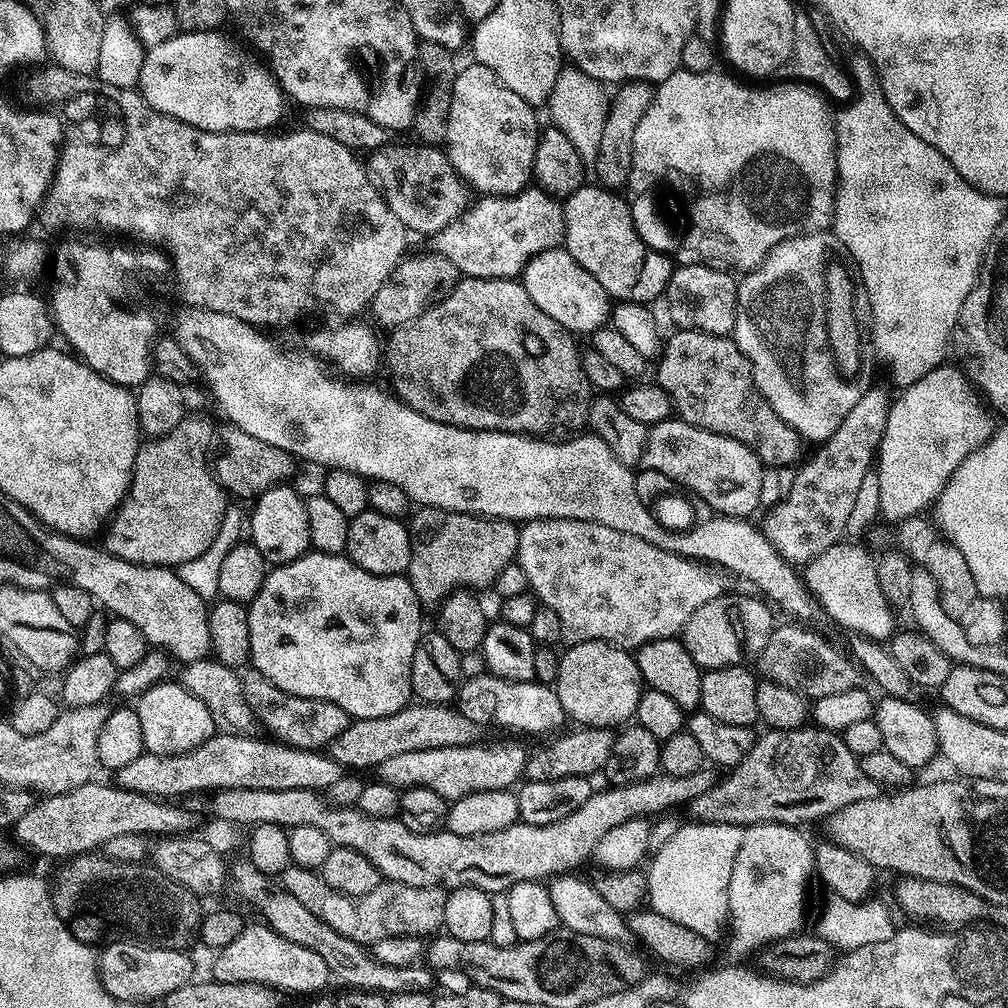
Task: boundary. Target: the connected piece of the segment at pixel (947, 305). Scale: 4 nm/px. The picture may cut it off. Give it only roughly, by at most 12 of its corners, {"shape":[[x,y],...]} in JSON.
{"shape":[[894,114],[834,116],[834,233],[897,389],[950,353],[1006,219]]}

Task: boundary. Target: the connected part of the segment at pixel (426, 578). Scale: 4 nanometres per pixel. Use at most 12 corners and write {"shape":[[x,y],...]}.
{"shape":[[417,507],[408,581],[421,605],[495,585],[511,520]]}

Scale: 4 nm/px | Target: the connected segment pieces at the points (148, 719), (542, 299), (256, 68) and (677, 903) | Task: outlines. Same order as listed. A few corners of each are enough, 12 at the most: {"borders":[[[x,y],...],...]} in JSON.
{"borders":[[[161,682],[134,707],[145,753],[180,755],[217,733],[183,683]],[[563,246],[522,283],[573,334],[609,323],[607,290]],[[220,30],[147,49],[139,95],[207,132],[283,118],[263,59]],[[691,823],[651,857],[646,900],[716,942],[744,828]]]}

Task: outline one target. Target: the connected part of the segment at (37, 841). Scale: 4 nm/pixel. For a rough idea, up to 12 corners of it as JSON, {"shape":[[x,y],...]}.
{"shape":[[119,786],[46,796],[14,826],[52,858],[118,834],[184,834],[192,816]]}

